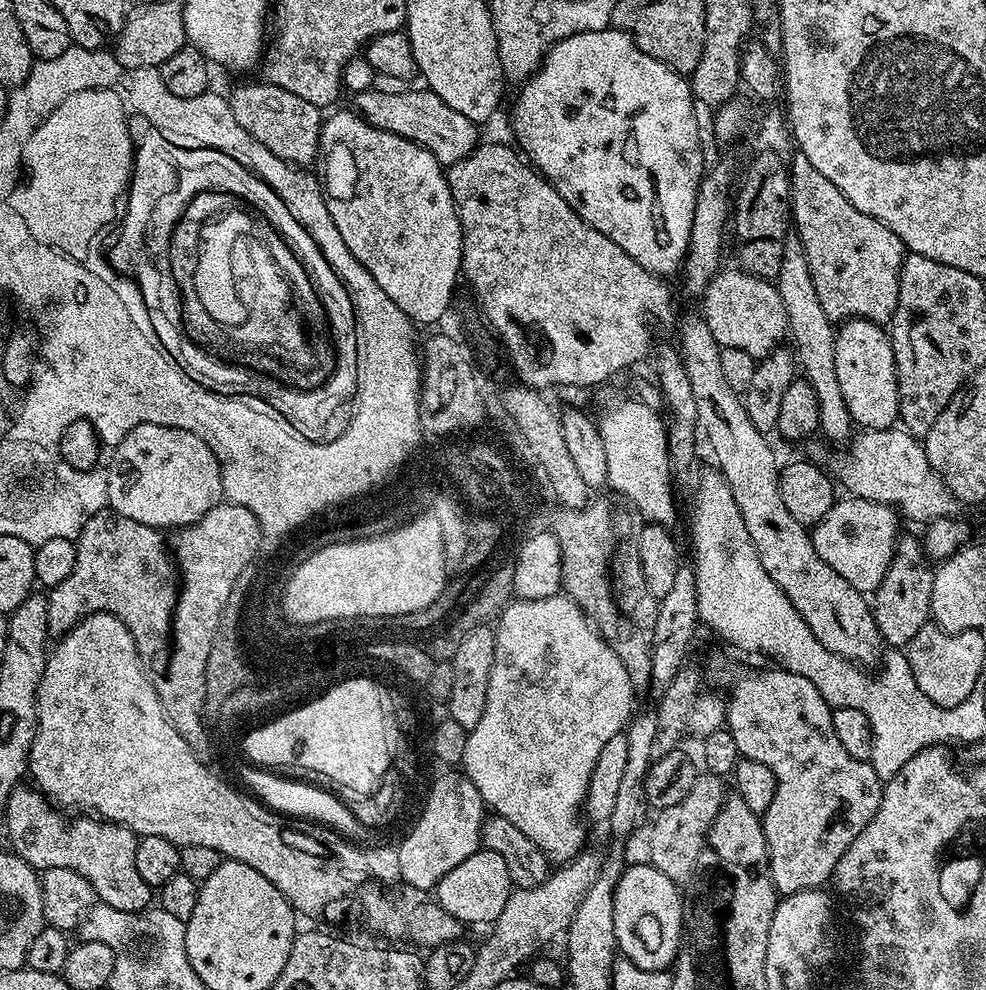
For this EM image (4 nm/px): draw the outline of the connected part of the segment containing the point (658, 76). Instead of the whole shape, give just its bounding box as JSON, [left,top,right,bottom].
[512,26,706,278]

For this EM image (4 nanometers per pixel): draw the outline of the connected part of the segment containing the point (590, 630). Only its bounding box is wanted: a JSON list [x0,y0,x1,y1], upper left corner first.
[462,594,634,862]

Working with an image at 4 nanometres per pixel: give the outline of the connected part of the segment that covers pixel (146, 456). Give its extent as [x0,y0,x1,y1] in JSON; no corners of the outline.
[106,424,224,530]

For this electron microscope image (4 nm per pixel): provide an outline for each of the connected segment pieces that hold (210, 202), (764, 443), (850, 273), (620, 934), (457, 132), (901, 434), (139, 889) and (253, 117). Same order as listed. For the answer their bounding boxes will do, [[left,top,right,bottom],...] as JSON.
[[168,194,250,365],[678,315,882,666],[788,156,904,325],[614,862,685,971],[355,86,482,166],[830,426,957,526],[4,786,154,913],[227,83,321,165]]

